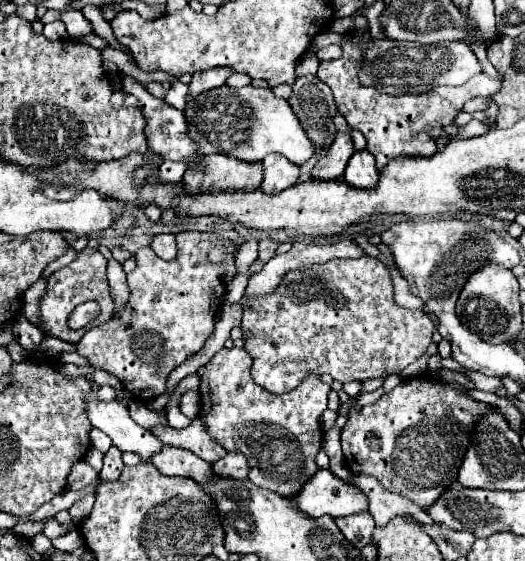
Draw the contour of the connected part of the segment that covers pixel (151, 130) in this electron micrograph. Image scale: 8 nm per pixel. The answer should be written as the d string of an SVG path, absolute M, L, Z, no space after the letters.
M123 76L123 92L127 94L133 94L137 96L139 100L139 110L143 112L145 116L145 136L147 136L147 144L149 144L149 150L155 152L155 154L161 154L165 160L187 160L187 158L193 158L191 166L197 164L203 156L195 156L195 142L187 136L187 122L185 122L185 116L181 110L175 110L173 106L167 106L165 100L157 100L155 96L151 96L147 92L147 88L133 80L131 76Z

